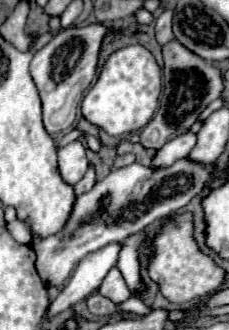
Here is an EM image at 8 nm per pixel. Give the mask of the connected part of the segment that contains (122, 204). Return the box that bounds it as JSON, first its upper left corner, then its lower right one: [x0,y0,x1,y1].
[33,160,211,286]

